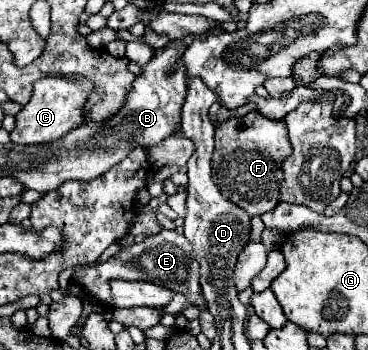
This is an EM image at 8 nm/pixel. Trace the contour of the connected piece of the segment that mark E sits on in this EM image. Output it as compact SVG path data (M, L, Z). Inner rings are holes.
M161 230L157 236L145 238L141 244L133 244L125 248L119 256L113 256L111 260L99 264L99 266L81 266L73 280L85 288L85 292L107 306L111 306L111 290L107 282L111 278L123 278L123 280L143 280L159 286L167 286L173 292L185 292L185 298L191 306L199 306L199 310L207 310L207 302L201 294L199 286L199 262L195 260L191 242L183 234L177 234L175 230Z

